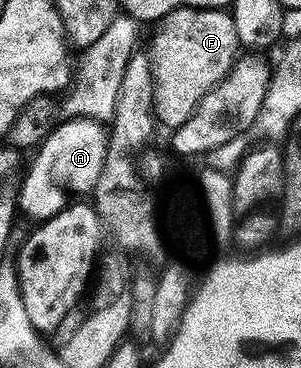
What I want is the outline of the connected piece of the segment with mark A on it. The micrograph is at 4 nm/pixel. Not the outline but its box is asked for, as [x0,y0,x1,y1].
[18,119,110,223]

